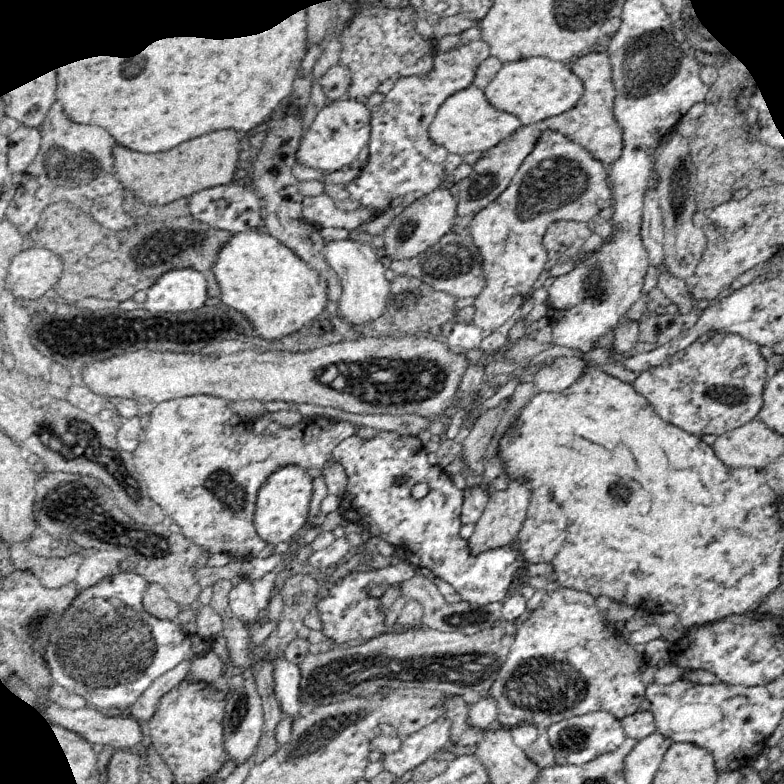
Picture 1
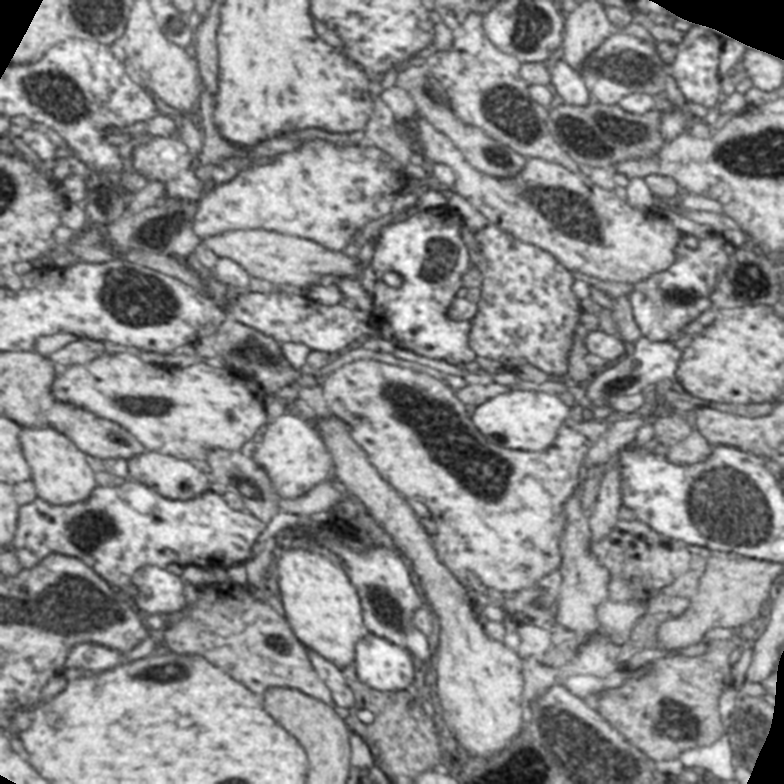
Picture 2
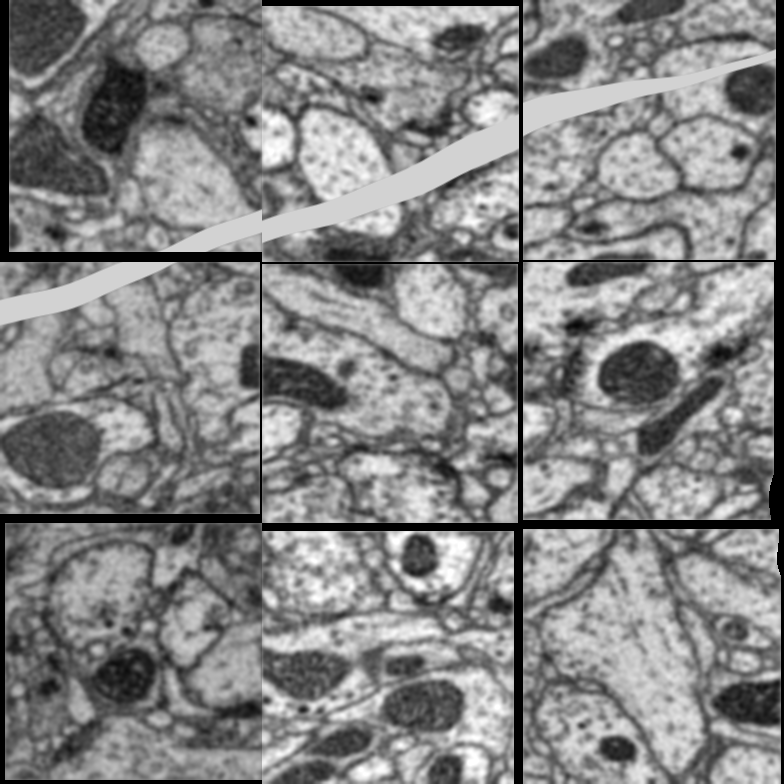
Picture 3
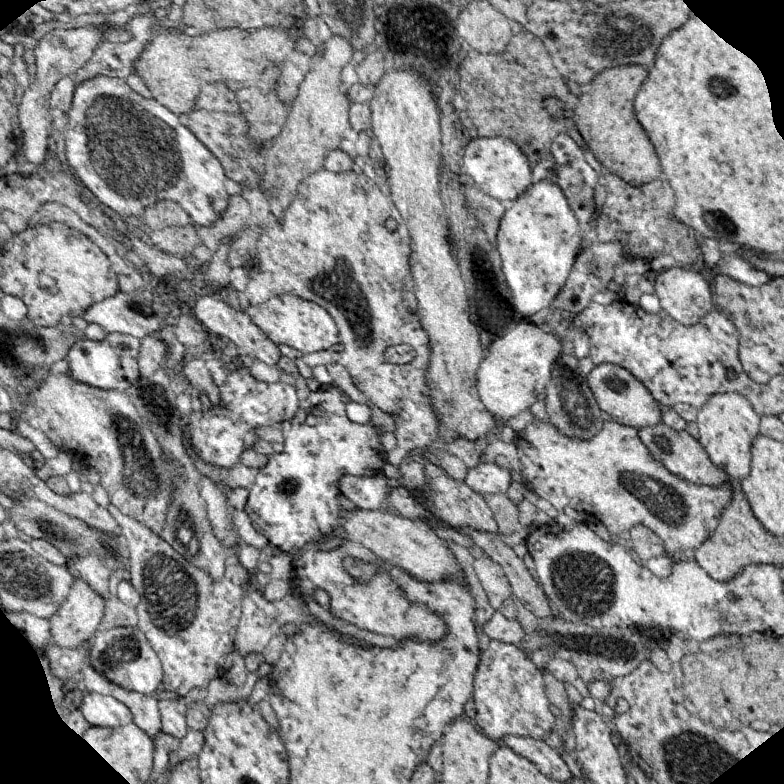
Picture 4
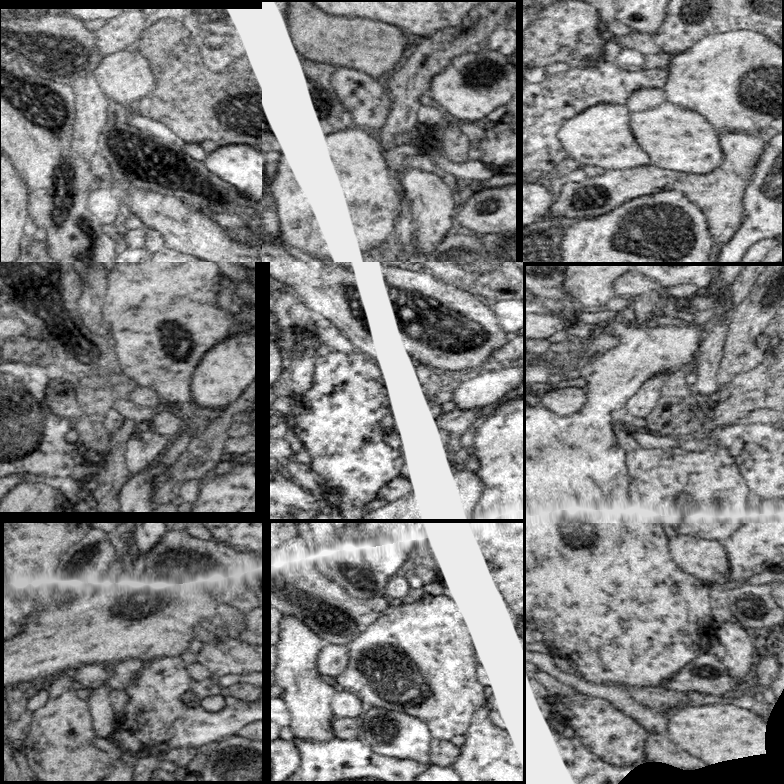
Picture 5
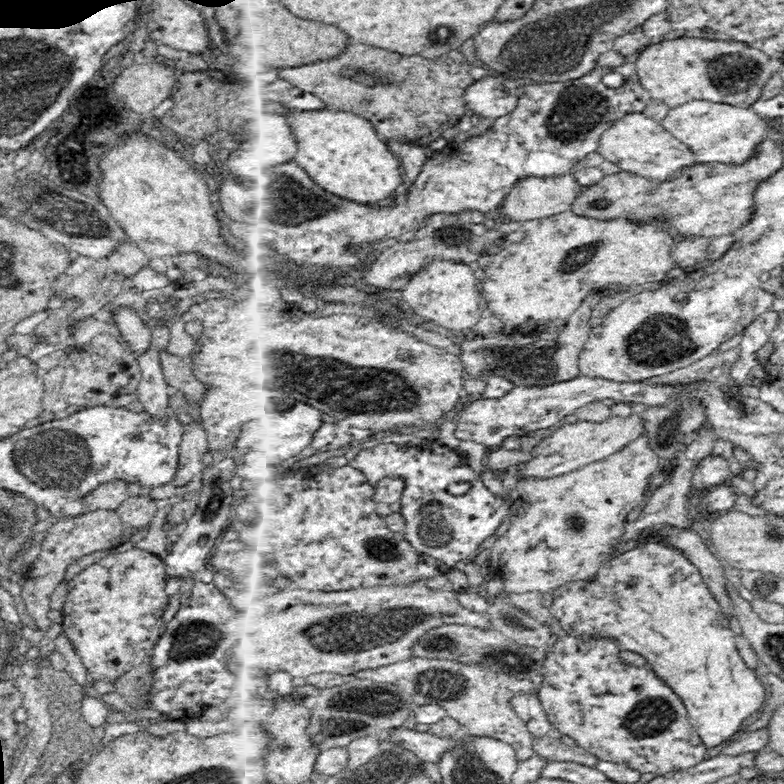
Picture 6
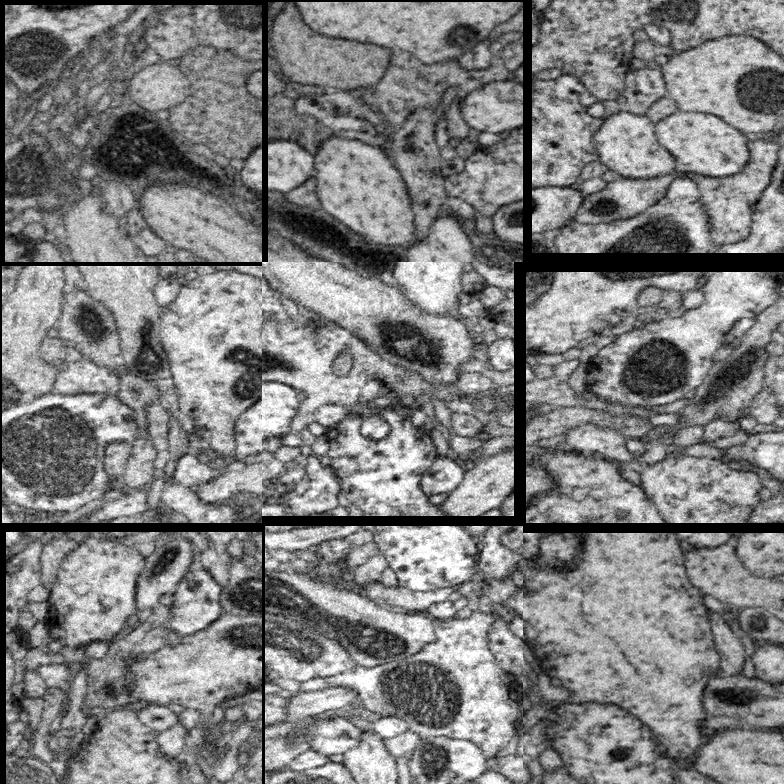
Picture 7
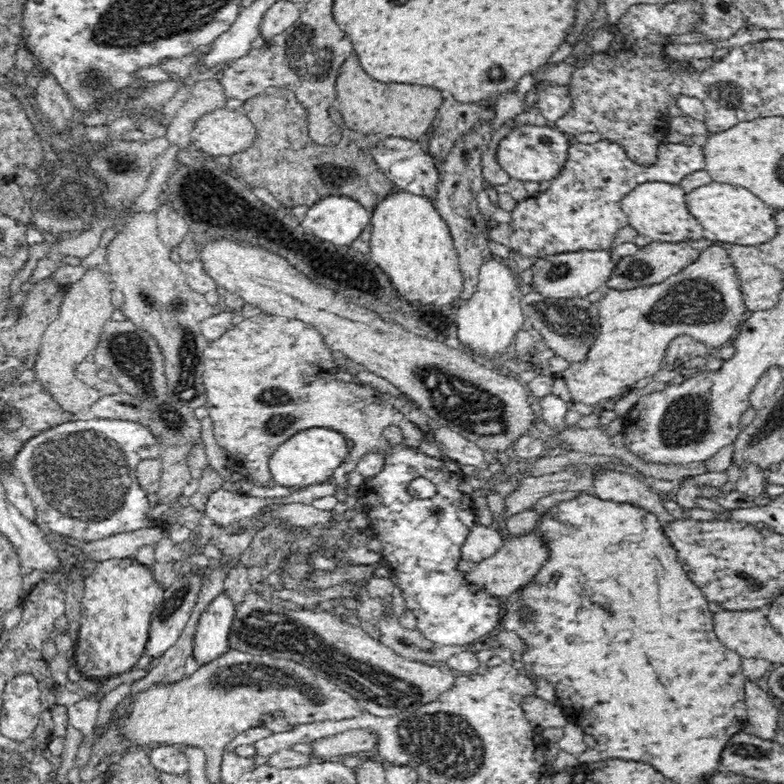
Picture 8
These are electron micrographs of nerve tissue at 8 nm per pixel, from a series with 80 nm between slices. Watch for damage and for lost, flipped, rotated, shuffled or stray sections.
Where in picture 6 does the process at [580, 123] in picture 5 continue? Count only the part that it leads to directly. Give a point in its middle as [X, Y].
[640, 144]

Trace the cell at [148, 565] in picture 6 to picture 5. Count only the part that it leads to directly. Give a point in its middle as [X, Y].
[34, 536]

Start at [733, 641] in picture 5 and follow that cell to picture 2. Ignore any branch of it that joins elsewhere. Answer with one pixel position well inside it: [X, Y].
[207, 49]

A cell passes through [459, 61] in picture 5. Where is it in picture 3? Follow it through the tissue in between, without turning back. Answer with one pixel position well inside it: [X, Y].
[494, 108]

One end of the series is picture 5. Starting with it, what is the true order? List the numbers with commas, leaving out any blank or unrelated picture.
5, 1, 8, 7, 4, 3, 2, 6

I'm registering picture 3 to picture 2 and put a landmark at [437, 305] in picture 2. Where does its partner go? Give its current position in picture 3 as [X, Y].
[404, 509]

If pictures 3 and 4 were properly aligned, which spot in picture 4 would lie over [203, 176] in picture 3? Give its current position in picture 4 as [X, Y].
[421, 131]

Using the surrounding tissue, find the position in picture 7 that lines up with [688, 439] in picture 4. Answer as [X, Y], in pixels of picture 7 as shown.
[620, 186]

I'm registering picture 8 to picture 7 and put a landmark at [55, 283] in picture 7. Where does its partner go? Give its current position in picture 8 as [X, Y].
[101, 315]

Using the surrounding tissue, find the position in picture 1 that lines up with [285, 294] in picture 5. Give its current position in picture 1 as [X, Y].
[275, 406]

